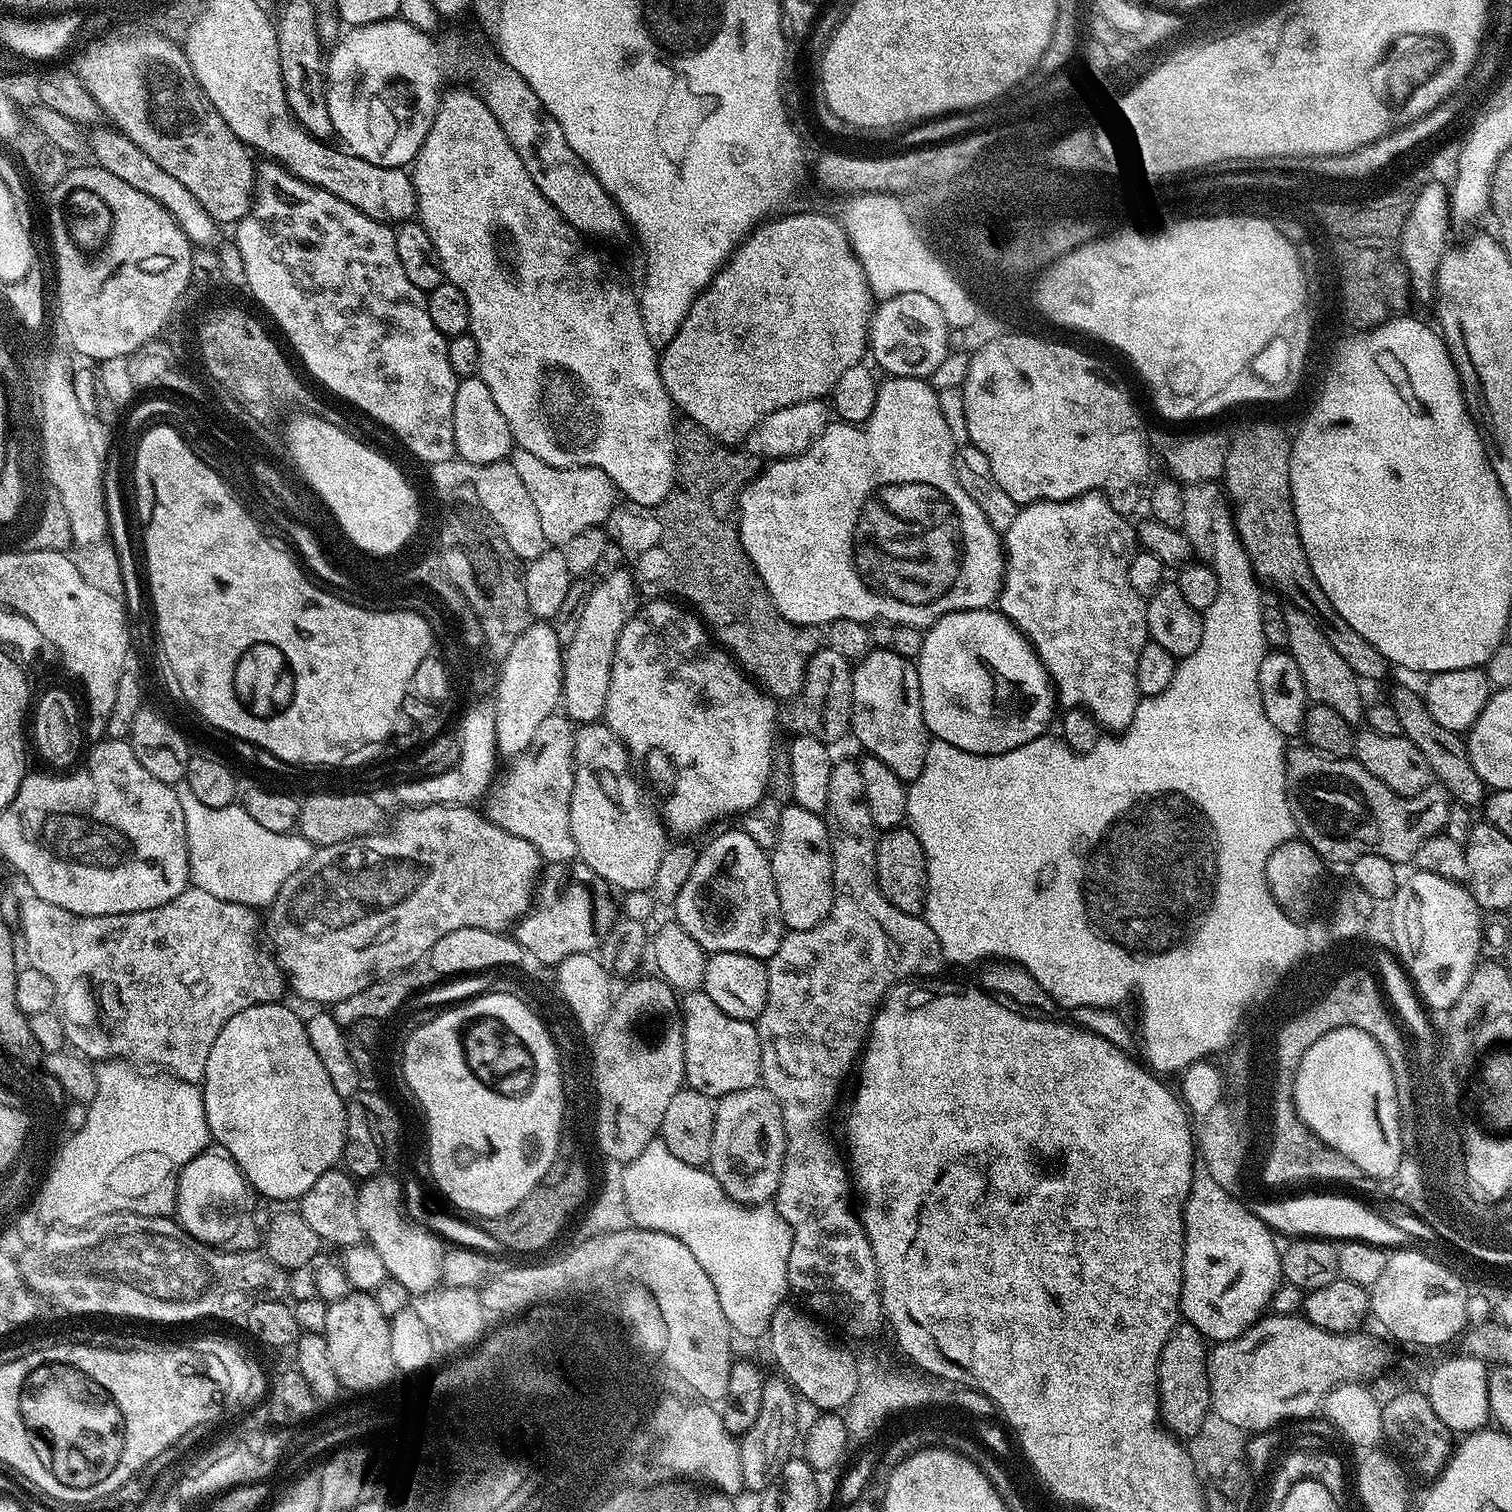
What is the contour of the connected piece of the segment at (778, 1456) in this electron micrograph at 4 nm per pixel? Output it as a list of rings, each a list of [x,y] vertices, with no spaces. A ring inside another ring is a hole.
[[[769,1375],[762,1386],[762,1407],[758,1410],[758,1418],[754,1426],[746,1430],[739,1437],[740,1461],[742,1462],[742,1478],[744,1488],[753,1494],[765,1492],[780,1473],[780,1466],[784,1463],[792,1443],[796,1440],[796,1400],[794,1389],[783,1376]]]

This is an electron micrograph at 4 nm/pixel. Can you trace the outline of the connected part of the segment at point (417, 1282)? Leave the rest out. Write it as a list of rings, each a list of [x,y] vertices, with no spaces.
[[[390,1175],[365,1179],[357,1187],[358,1222],[364,1231],[364,1240],[382,1256],[389,1277],[402,1282],[413,1297],[423,1298],[441,1283],[446,1248],[439,1236],[409,1219],[402,1199],[401,1181]]]

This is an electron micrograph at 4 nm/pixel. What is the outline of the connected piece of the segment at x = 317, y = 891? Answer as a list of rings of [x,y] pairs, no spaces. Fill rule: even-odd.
[[[421,804],[408,806],[396,816],[392,828],[385,827],[368,836],[350,838],[346,842],[338,842],[334,846],[316,848],[310,862],[302,866],[293,876],[286,878],[282,890],[278,890],[276,901],[270,906],[272,917],[268,920],[268,940],[272,943],[271,951],[274,959],[286,977],[286,984],[304,1000],[316,1004],[312,1006],[331,1006],[342,1002],[342,998],[350,998],[350,994],[358,994],[358,990],[366,990],[379,980],[393,976],[395,972],[411,969],[427,957],[428,952],[445,934],[451,934],[459,928],[481,928],[491,932],[504,932],[511,929],[516,921],[532,907],[534,893],[542,876],[542,861],[538,850],[526,838],[518,838],[509,832],[503,832],[496,824],[492,824],[483,811],[467,804]]]

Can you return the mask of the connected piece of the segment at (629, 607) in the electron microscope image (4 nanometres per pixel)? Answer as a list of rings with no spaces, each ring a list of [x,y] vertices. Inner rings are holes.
[[[627,567],[614,570],[614,574],[600,576],[597,581],[592,584],[590,598],[586,598],[582,622],[578,622],[574,642],[563,649],[562,712],[577,725],[595,724],[603,717],[606,694],[610,694],[610,670],[618,634],[622,634],[622,626],[626,626],[638,600],[636,578]]]

